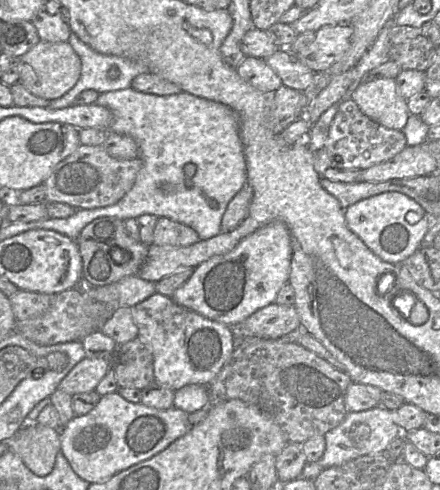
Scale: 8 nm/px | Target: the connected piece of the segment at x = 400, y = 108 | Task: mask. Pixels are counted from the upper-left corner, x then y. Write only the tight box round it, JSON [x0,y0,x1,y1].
[351,78,410,130]

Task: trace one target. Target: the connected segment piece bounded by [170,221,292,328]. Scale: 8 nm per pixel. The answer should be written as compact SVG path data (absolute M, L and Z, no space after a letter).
M275 221L242 239L230 252L201 263L170 298L205 318L236 328L251 314L275 302L279 290L288 283L291 259L289 230Z

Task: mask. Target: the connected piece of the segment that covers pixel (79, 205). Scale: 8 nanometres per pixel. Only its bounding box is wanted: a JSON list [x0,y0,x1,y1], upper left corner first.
[44,144,142,209]

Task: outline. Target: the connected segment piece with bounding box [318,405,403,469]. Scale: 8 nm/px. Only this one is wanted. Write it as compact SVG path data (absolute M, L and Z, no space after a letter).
M382 405L363 411L348 412L337 427L325 434L326 447L318 462L326 469L339 466L359 456L384 454L392 440L400 435L403 435L403 432L394 420L394 412Z

